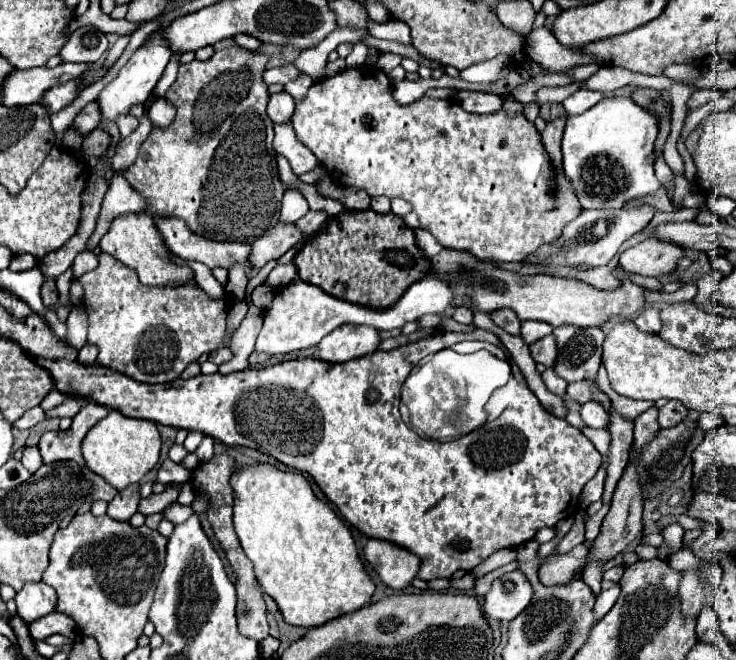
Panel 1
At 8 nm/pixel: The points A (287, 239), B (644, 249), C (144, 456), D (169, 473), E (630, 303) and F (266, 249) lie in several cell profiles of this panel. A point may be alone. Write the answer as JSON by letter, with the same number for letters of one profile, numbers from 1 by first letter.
{"A":1,"B":2,"C":3,"D":4,"E":5,"F":1}

